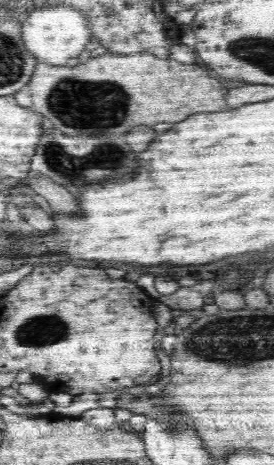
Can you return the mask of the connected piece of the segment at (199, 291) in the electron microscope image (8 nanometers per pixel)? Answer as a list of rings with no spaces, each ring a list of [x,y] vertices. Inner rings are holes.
[[[204,281],[204,283],[198,282],[194,284],[192,287],[180,286],[178,288],[178,291],[175,291],[170,295],[160,295],[159,299],[160,299],[160,302],[164,303],[164,305],[168,305],[168,307],[172,307],[172,309],[182,309],[182,310],[191,311],[193,309],[202,308],[203,305],[206,305],[206,303],[203,300],[203,297],[206,297],[206,295],[212,296],[210,291],[212,291],[214,287],[218,287],[218,284],[223,284],[223,283],[224,281],[222,281],[222,283],[214,283],[214,281]]]

